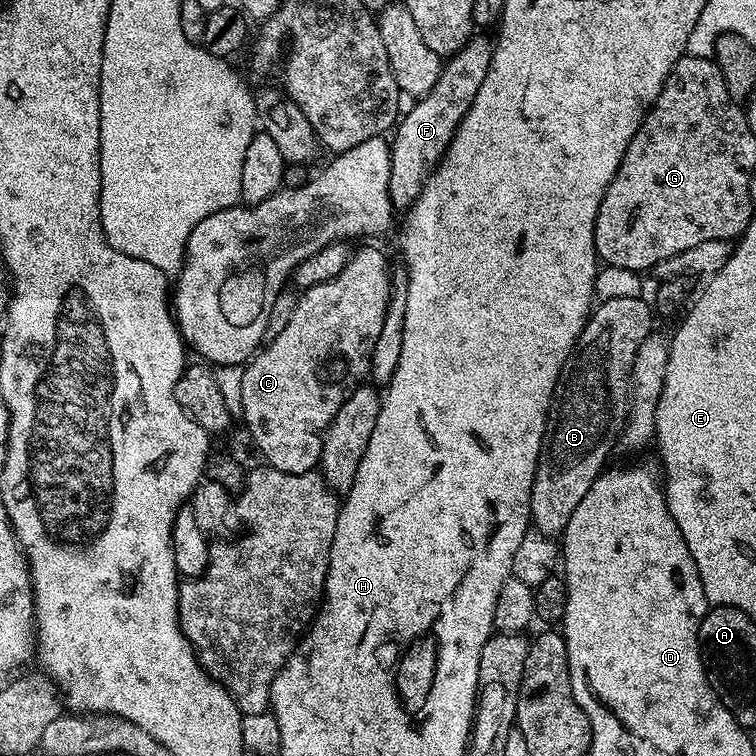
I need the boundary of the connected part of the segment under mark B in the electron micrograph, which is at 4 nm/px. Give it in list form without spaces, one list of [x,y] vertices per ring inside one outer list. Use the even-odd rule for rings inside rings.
[[[612,296],[609,300],[604,300],[599,304],[600,301],[591,309],[588,323],[585,324],[582,334],[576,340],[575,350],[564,361],[564,369],[560,371],[556,389],[552,391],[552,405],[548,407],[548,424],[544,428],[544,442],[540,445],[540,457],[534,474],[534,486],[530,490],[530,508],[528,510],[531,527],[543,536],[555,537],[557,534],[563,533],[565,526],[570,522],[570,514],[574,514],[578,502],[582,502],[582,498],[586,498],[586,490],[590,490],[590,486],[600,477],[601,472],[605,471],[607,464],[604,463],[607,462],[612,448],[614,452],[614,445],[617,443],[620,430],[624,426],[624,420],[628,416],[628,385],[632,383],[634,358],[638,354],[638,348],[642,346],[642,342],[646,342],[646,338],[654,330],[654,324],[652,324],[654,308],[649,301],[647,304],[646,301],[639,300],[636,296]]]

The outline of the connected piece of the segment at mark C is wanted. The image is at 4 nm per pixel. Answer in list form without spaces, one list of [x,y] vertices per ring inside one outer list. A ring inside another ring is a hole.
[[[360,248],[357,252],[355,249],[349,255],[342,274],[299,293],[296,309],[286,330],[271,337],[243,365],[242,422],[248,426],[248,432],[257,450],[264,455],[267,467],[277,468],[286,474],[302,474],[313,471],[319,465],[324,433],[328,431],[334,414],[338,414],[342,402],[346,402],[369,375],[374,342],[378,342],[382,322],[386,322],[392,273],[387,258],[378,249]]]

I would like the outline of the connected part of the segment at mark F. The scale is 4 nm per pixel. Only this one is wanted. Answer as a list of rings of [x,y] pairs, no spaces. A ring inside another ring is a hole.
[[[474,34],[453,56],[443,61],[438,82],[428,91],[428,95],[419,97],[408,113],[405,111],[395,125],[396,137],[391,137],[392,165],[388,193],[392,199],[393,209],[408,210],[415,204],[428,181],[433,168],[440,163],[444,152],[450,146],[466,110],[478,95],[482,81],[486,79],[486,70],[490,70],[494,40],[488,34]]]

